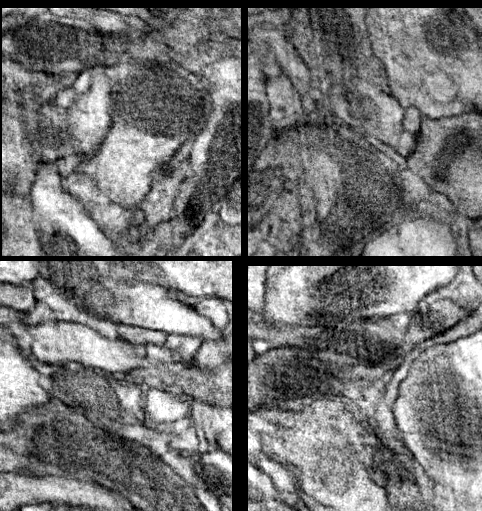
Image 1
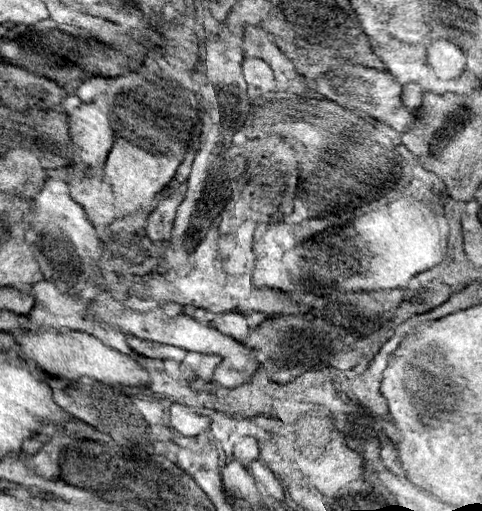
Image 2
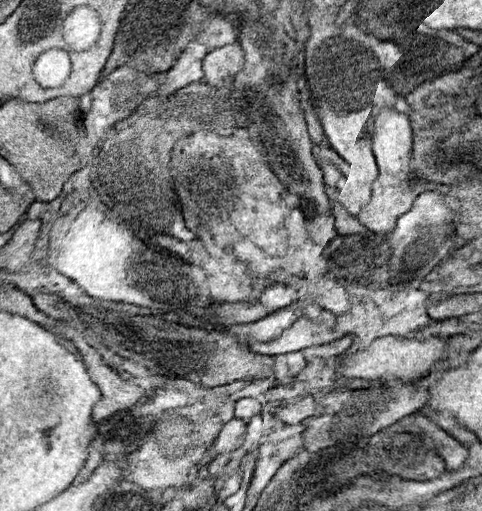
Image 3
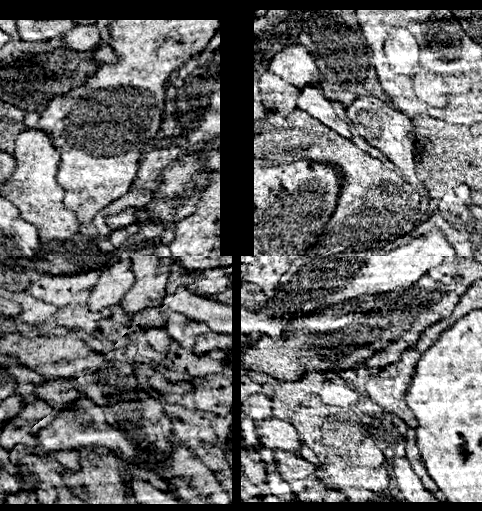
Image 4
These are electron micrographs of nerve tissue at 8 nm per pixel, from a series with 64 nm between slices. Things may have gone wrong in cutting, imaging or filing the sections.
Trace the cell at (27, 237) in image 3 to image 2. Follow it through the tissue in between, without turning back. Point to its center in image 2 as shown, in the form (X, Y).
(480, 252)

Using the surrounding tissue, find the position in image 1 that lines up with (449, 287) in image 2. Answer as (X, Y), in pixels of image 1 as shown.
(458, 309)

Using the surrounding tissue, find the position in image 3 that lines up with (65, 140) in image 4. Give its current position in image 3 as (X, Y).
(370, 128)

